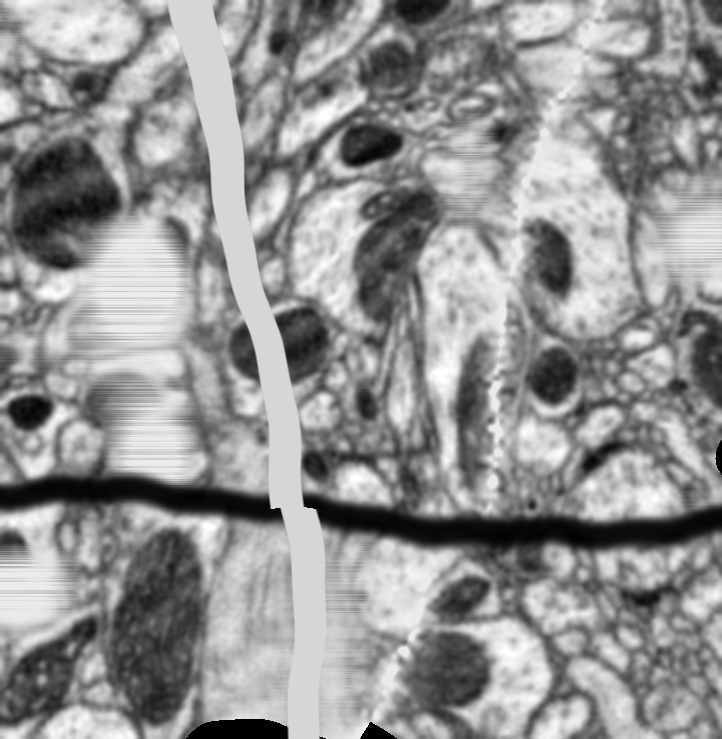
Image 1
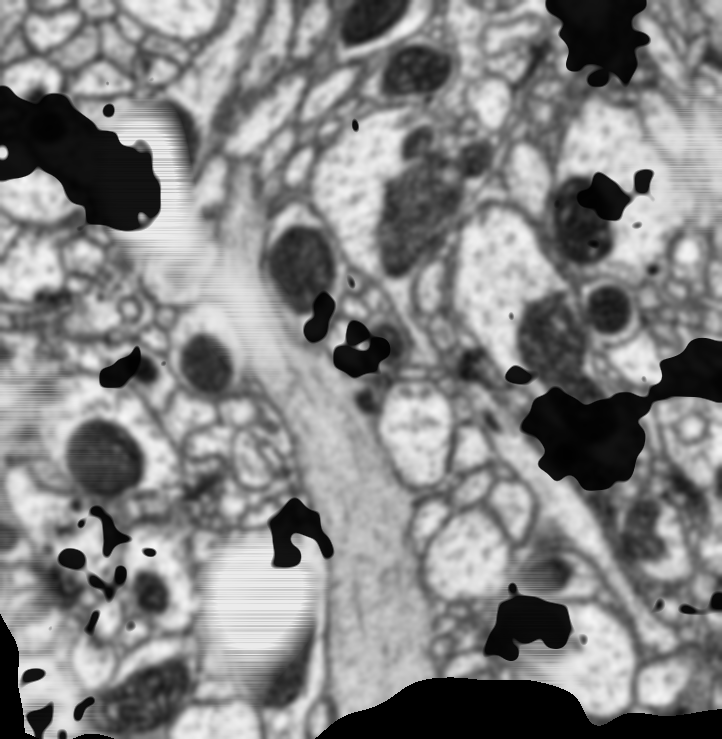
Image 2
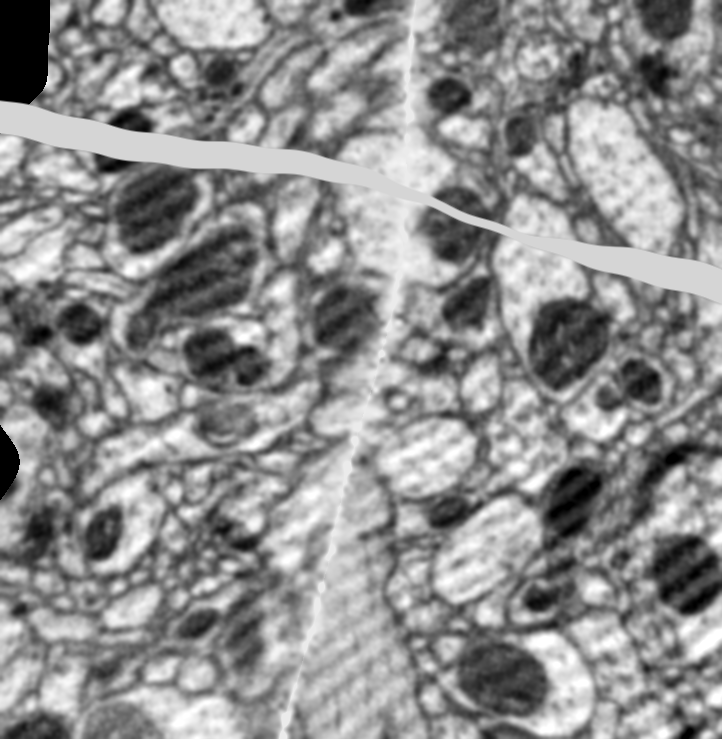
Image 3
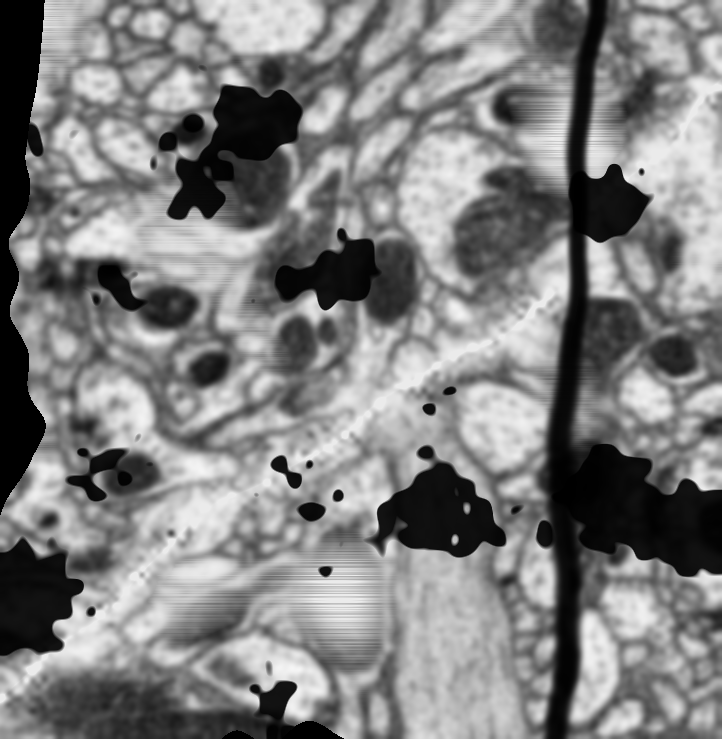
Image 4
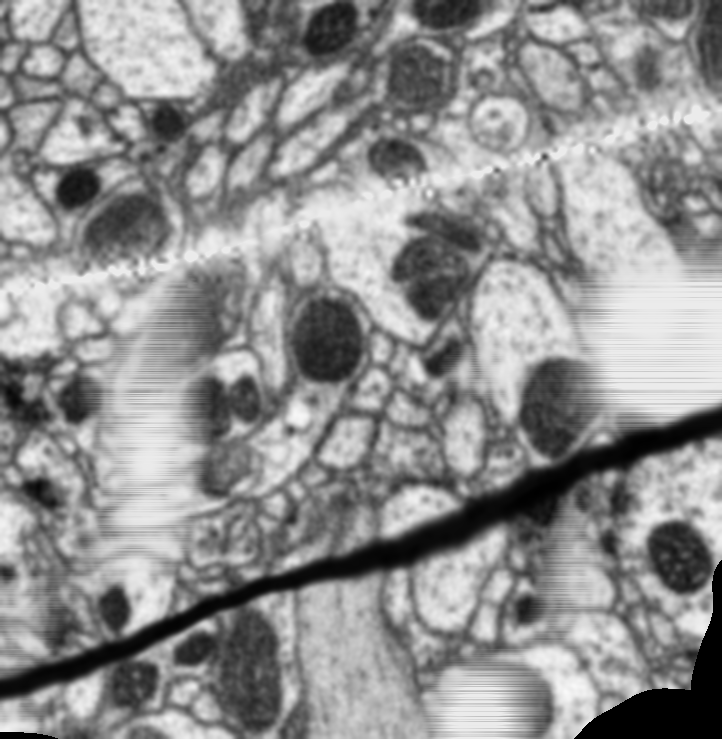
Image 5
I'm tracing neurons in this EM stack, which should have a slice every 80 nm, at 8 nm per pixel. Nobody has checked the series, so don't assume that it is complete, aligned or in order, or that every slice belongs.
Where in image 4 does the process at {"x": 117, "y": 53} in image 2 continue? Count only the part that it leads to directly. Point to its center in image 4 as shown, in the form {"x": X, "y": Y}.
{"x": 186, "y": 41}

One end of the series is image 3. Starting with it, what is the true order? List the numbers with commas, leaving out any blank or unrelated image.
3, 5, 4, 1, 2

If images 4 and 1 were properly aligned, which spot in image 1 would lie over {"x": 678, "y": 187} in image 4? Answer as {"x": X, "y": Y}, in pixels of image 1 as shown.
{"x": 552, "y": 193}

